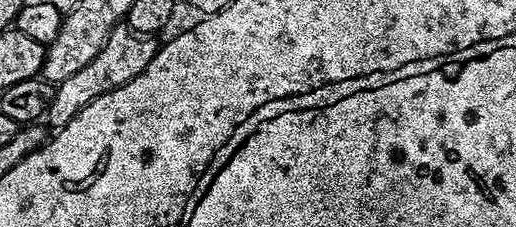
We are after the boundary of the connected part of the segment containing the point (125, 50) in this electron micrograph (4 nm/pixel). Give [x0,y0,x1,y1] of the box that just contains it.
[45,25,157,129]

